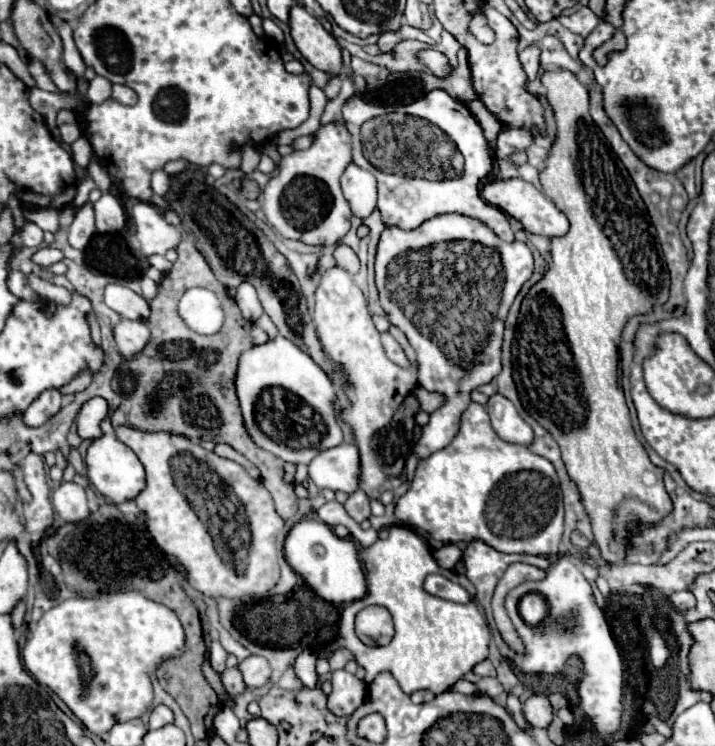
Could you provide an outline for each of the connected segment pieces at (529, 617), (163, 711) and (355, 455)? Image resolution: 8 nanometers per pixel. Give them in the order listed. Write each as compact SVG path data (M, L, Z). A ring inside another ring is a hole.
M526 594L520 604L518 604L518 610L520 610L520 616L524 618L526 624L530 626L536 626L544 620L544 616L548 614L548 606L544 602L544 598L540 594Z
M156 706L150 714L150 722L148 722L148 728L150 730L156 730L156 728L162 728L166 724L172 724L174 722L174 712L168 708L168 706Z
M340 444L324 450L308 466L310 480L320 488L356 492L360 488L360 452L356 444Z

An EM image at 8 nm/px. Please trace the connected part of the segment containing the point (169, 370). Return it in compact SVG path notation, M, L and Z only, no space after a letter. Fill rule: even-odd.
M188 236L178 248L178 260L174 268L164 274L162 282L158 284L158 296L148 300L150 304L150 330L152 340L136 356L136 360L126 360L118 372L116 380L112 380L112 388L122 396L120 406L110 416L112 426L132 426L138 430L166 430L172 434L182 434L190 440L212 440L224 442L244 454L250 462L254 462L260 470L262 484L270 490L276 512L288 520L298 510L298 498L294 494L294 472L296 466L256 448L248 434L244 432L242 414L236 400L234 378L236 378L236 364L238 356L254 346L252 338L252 322L246 320L236 308L234 300L224 294L222 282L214 276L212 268L208 266L202 252L196 248L196 240ZM188 288L208 288L212 290L224 308L226 322L218 334L202 336L190 330L184 320L178 316L178 302ZM148 380L148 382L146 382Z

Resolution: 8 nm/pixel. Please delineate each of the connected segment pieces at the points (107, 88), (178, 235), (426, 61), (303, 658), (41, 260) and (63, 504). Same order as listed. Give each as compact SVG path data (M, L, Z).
M94 76L86 98L90 98L90 102L94 102L94 104L100 104L100 102L108 100L110 96L112 96L112 82L104 76Z
M138 202L132 208L132 220L136 226L134 240L144 256L160 254L164 256L166 250L178 248L182 242L184 232L164 220L164 216L156 210L156 206L148 202Z
M422 50L422 52L418 52L418 60L426 66L426 70L430 74L434 74L438 78L446 78L452 72L448 58L438 50Z
M304 648L296 662L294 662L294 670L296 670L296 676L302 680L302 684L306 688L314 688L318 684L318 674L316 674L316 660L318 656L310 650L310 648Z
M42 248L32 256L32 260L38 265L49 266L51 264L54 264L60 261L61 255L62 255L62 252L58 249Z
M62 482L54 488L52 504L64 522L82 522L90 516L86 492L74 482Z

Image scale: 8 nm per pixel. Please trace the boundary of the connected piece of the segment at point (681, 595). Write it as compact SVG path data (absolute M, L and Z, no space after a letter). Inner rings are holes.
M690 590L672 592L672 594L668 596L668 600L672 602L672 606L674 606L678 612L686 612L686 610L690 610L690 608L696 606L696 598L694 598L694 594L692 594Z

